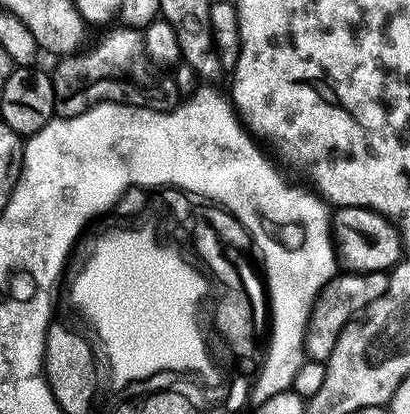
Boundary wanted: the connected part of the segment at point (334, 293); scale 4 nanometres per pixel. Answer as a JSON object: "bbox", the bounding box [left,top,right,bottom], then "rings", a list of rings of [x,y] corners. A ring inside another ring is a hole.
{"bbox":[305,270,390,360],"rings":[[[383,270],[358,274],[356,272],[338,272],[332,280],[317,294],[313,301],[313,310],[309,313],[309,327],[305,330],[305,352],[310,359],[325,360],[335,348],[339,336],[347,323],[354,321],[383,292],[387,292],[390,275]]]}

